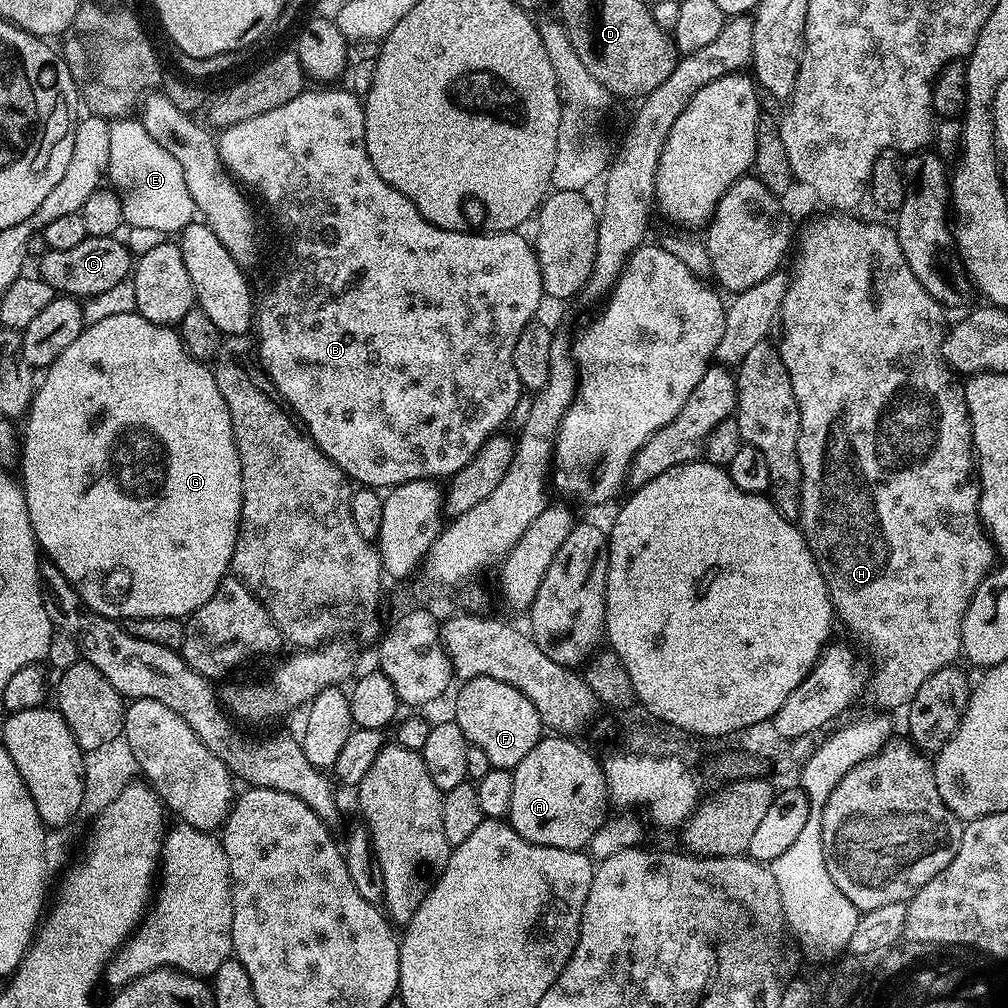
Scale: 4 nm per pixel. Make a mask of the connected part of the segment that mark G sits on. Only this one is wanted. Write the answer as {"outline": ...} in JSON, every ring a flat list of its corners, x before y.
{"outline":[[132,311,113,314,84,327,78,338,74,338,74,342,58,354,56,361,48,365,43,376,44,381,41,384,39,381,26,413,28,425,24,432,22,428,22,455,18,460,19,467,24,467,24,501,39,551,65,575,84,603,104,617,117,615,115,606,108,601,108,592,115,588,120,591,118,616,121,621,155,616,191,616,202,602,206,602,206,598,210,598,210,594,214,594,214,590,218,590,218,582,229,575,236,535,240,529,240,507,244,501,242,466,230,422,230,410,226,406,226,398,222,398,222,390,218,390,211,367,196,360,184,349,179,331,162,330,161,325]]}

